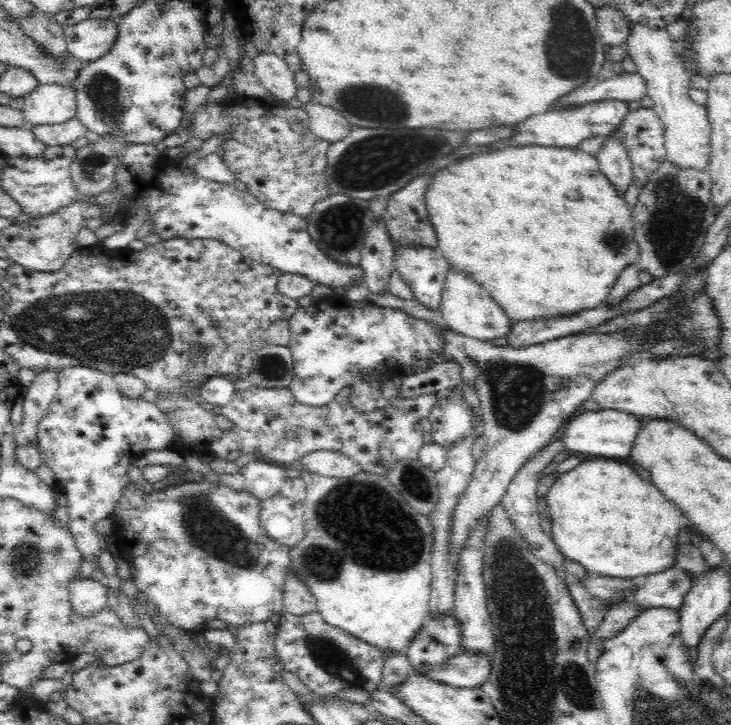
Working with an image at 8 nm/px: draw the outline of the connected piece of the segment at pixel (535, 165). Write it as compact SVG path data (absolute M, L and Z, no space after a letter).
M524 144L520 146L506 146L493 149L494 152L474 154L456 164L440 168L432 174L428 190L424 192L424 207L428 213L428 221L436 233L437 249L448 261L449 267L458 273L464 273L476 281L492 298L504 309L508 318L514 323L520 320L532 320L543 316L560 316L560 314L574 314L590 308L596 308L608 298L618 272L626 264L638 263L638 245L634 242L632 231L632 215L622 196L618 196L612 183L602 174L597 157L591 156L576 148L558 148L554 146L540 146Z

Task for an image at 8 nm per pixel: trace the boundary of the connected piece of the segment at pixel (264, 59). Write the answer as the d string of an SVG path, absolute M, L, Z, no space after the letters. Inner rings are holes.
M257 52L252 57L253 73L260 84L279 100L295 100L297 85L294 83L294 73L273 52Z

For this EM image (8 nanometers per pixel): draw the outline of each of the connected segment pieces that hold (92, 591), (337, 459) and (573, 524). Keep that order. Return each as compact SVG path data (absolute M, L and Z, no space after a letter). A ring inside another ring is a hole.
M77 576L69 586L69 596L74 612L82 617L103 613L108 605L108 587L100 580Z
M316 451L299 459L305 470L319 476L352 478L364 472L364 468L349 456L336 451Z
M590 460L582 462L573 470L561 474L547 492L548 516L552 522L551 540L568 559L581 564L589 574L600 577L628 578L639 581L649 574L664 572L675 566L679 552L680 520L684 524L681 510L654 488L644 482L634 468L614 460Z

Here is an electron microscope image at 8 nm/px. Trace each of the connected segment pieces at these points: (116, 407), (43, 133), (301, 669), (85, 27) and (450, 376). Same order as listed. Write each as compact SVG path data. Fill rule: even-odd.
M79 365L60 370L58 383L56 396L48 413L38 422L36 445L43 462L56 475L55 488L65 503L70 519L67 526L75 538L77 549L86 560L98 560L103 545L94 529L96 522L102 518L110 518L115 512L115 506L128 484L132 484L128 473L135 460L145 451L169 448L174 440L174 429L154 403L146 402L140 397L124 397L109 373Z
M78 117L59 125L32 126L30 130L40 142L50 147L70 145L71 142L85 137L89 140L93 139L88 128L78 120Z
M317 610L311 613L295 616L284 612L280 618L275 649L284 665L284 671L298 676L317 696L338 697L343 701L372 708L372 696L380 689L387 654L340 628L329 626Z
M88 19L63 29L67 52L89 63L110 52L118 36L118 20Z
M441 361L424 372L401 378L399 394L403 398L417 398L439 390L453 388L461 383L460 366L454 362Z

